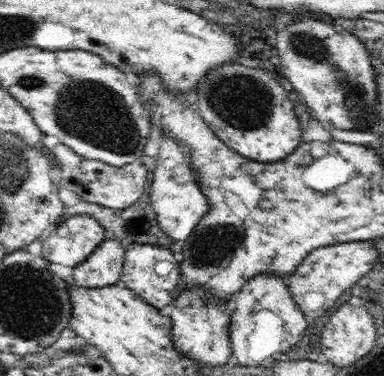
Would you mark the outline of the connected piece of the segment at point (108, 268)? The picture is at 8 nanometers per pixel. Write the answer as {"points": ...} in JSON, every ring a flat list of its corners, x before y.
{"points":[[106,236,97,249,73,269,74,284,97,288,120,283,124,253,120,240]]}

